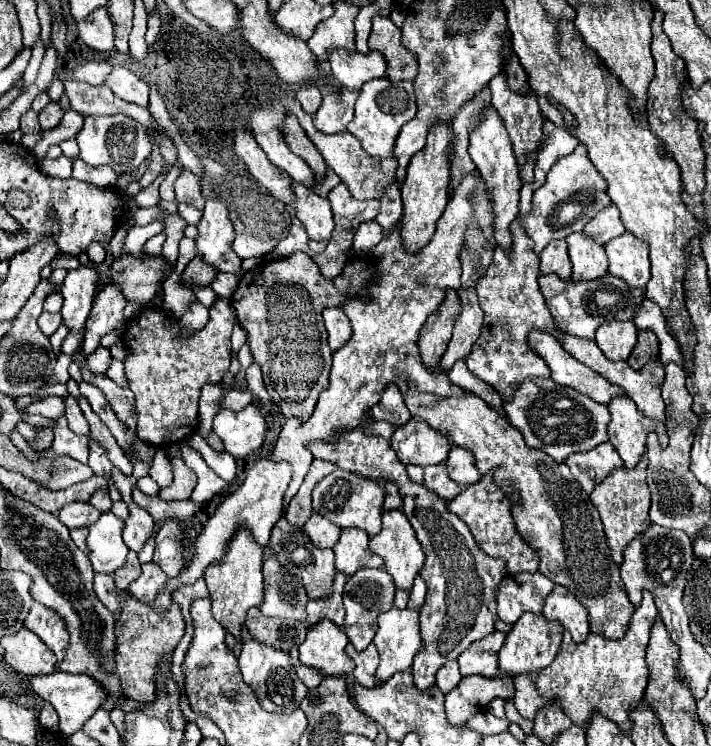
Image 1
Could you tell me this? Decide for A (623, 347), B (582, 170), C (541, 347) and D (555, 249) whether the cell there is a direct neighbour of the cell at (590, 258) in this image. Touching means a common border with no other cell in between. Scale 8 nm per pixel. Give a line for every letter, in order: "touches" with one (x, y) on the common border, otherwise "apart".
A: apart
B: touches (573, 234)
C: apart
D: touches (569, 258)

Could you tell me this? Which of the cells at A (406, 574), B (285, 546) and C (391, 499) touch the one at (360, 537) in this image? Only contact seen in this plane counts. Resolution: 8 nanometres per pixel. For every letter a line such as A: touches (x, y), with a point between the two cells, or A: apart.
A: touches (375, 552)
B: touches (334, 559)
C: apart

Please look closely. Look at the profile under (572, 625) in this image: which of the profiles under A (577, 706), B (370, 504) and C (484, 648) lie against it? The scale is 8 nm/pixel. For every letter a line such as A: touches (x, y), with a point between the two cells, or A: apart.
A: touches (576, 641)
B: apart
C: apart

